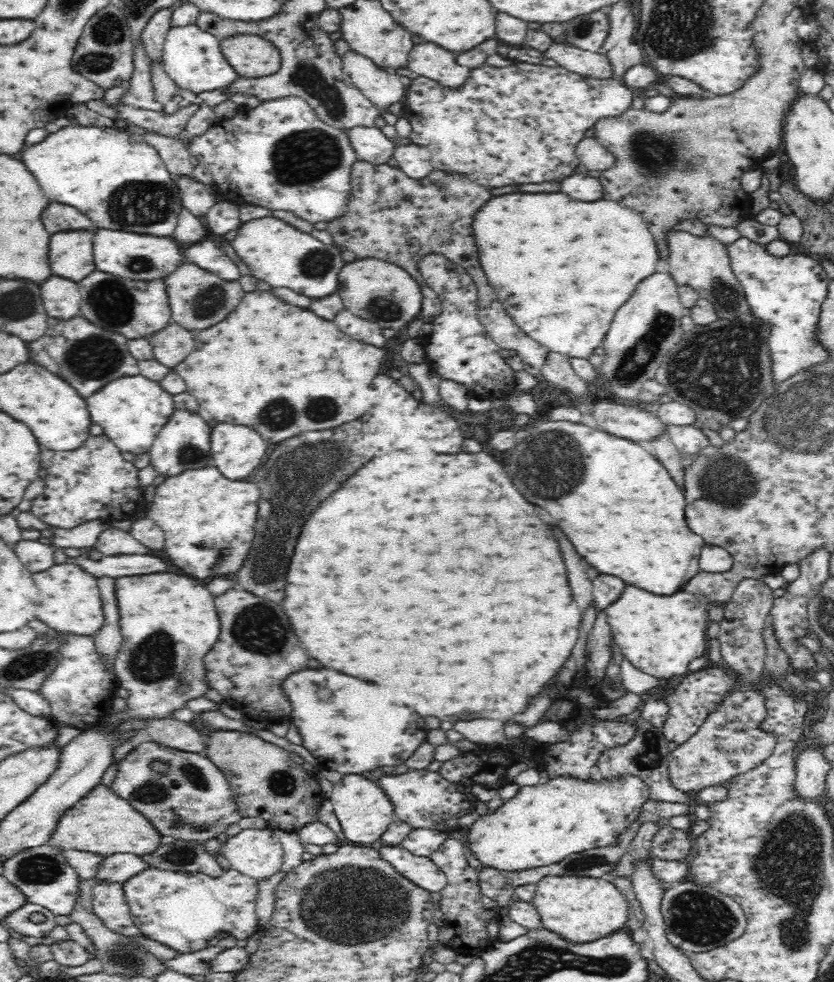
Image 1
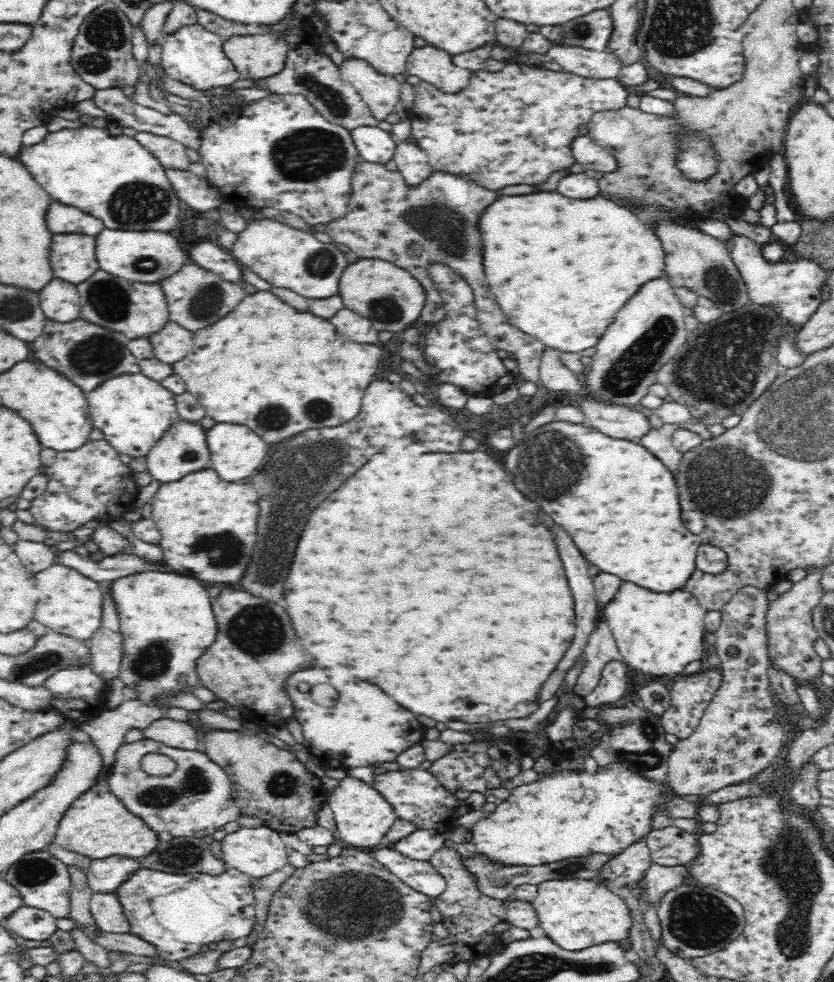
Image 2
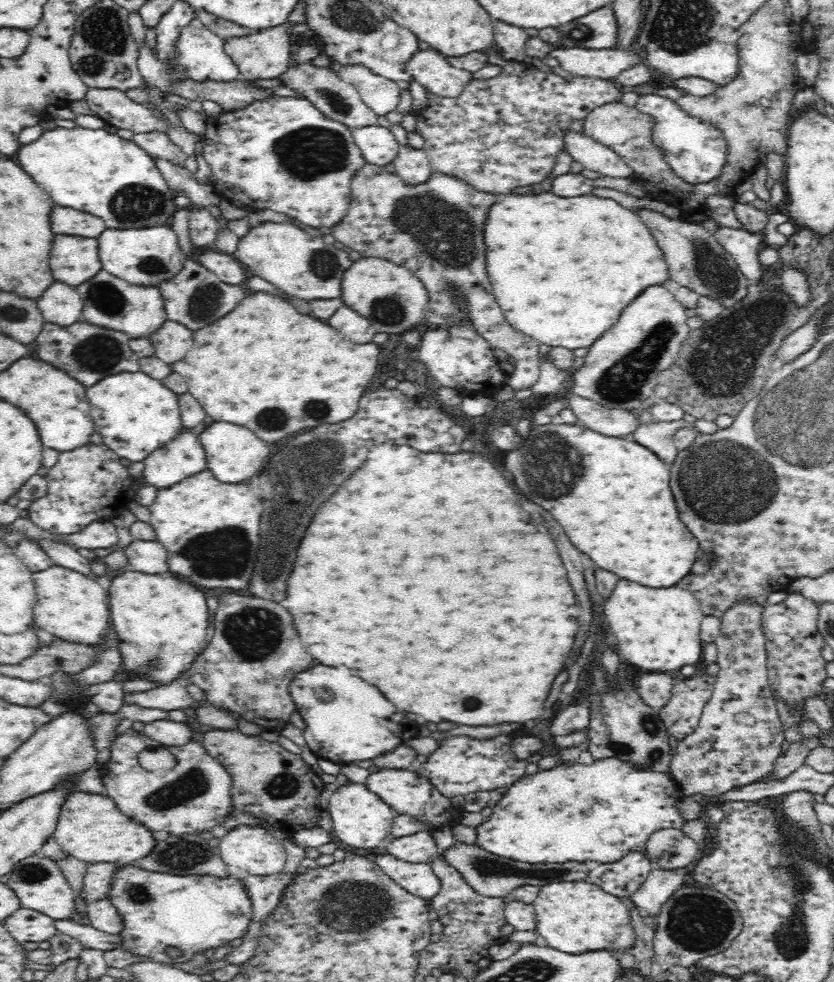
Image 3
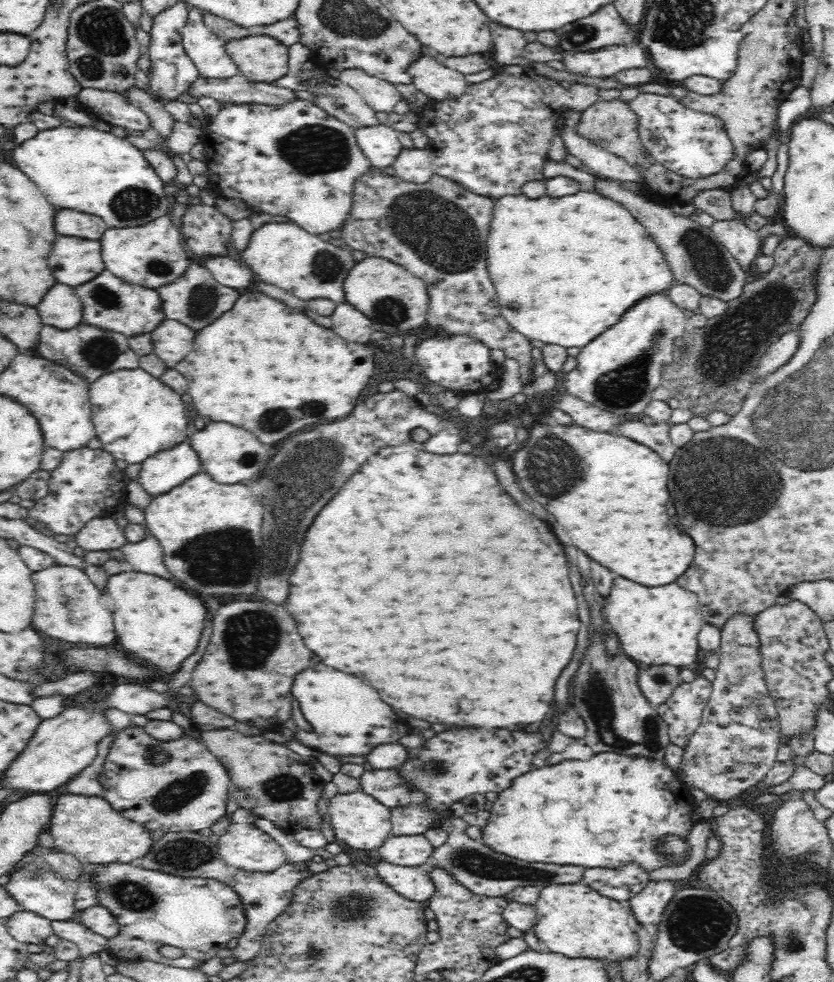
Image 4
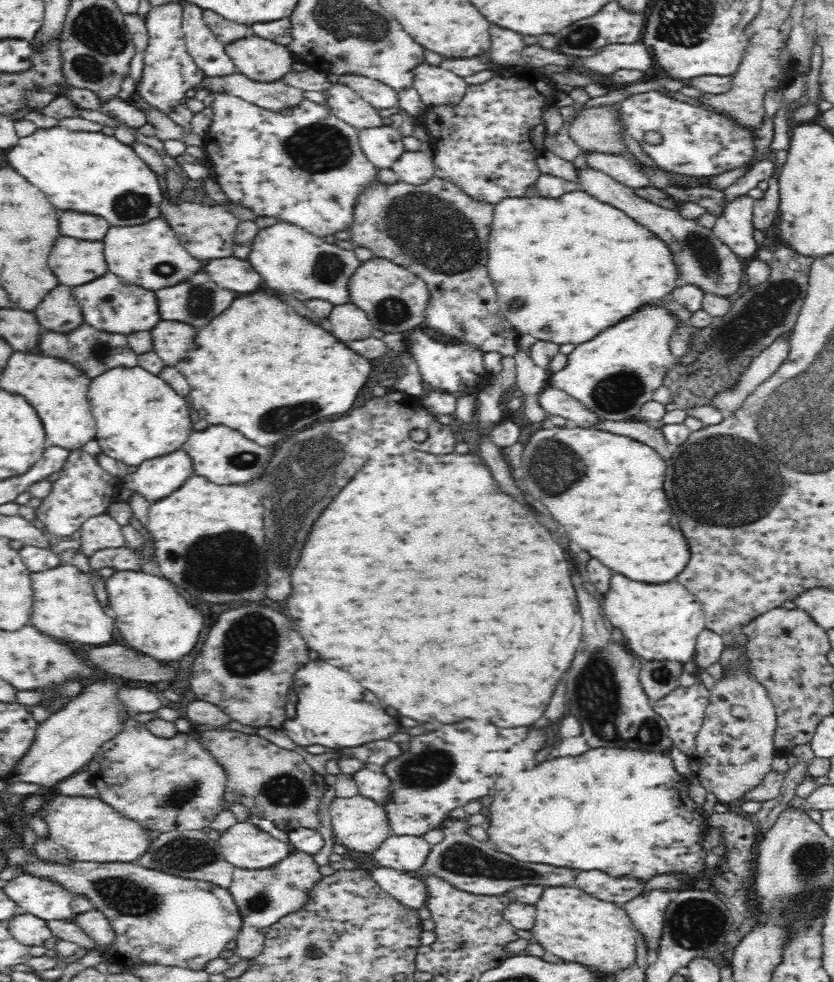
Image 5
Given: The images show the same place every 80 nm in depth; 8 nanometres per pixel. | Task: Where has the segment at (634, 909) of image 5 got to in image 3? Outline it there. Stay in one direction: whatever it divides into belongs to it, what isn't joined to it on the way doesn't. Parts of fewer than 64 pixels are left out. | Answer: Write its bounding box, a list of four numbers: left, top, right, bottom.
[631,867,688,919]

